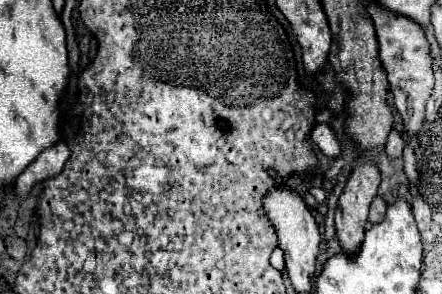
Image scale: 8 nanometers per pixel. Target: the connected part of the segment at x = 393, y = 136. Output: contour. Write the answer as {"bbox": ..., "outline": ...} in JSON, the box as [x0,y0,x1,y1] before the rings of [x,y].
{"bbox":[386,130,404,158],"outline":[[[390,130],[388,142],[386,142],[388,158],[400,158],[402,156],[402,148],[404,148],[404,140],[402,140],[400,132],[398,130]]]}

